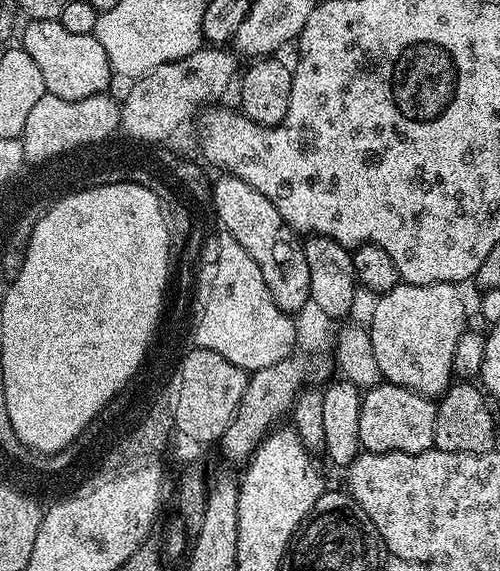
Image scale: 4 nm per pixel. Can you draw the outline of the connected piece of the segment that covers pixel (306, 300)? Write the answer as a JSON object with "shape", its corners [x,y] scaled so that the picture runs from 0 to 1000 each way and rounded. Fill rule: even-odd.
{"shape":[[[448,313],[432,327],[432,357],[438,363],[434,385],[438,396],[500,450],[508,450],[516,473],[532,490],[532,506],[540,506],[540,520],[548,520],[548,534],[556,541],[578,548],[594,548],[610,536],[618,536],[624,515],[620,513],[620,471],[612,466],[612,443],[602,413],[584,403],[582,394],[508,331],[492,324],[492,317],[474,319],[470,313]]]}

